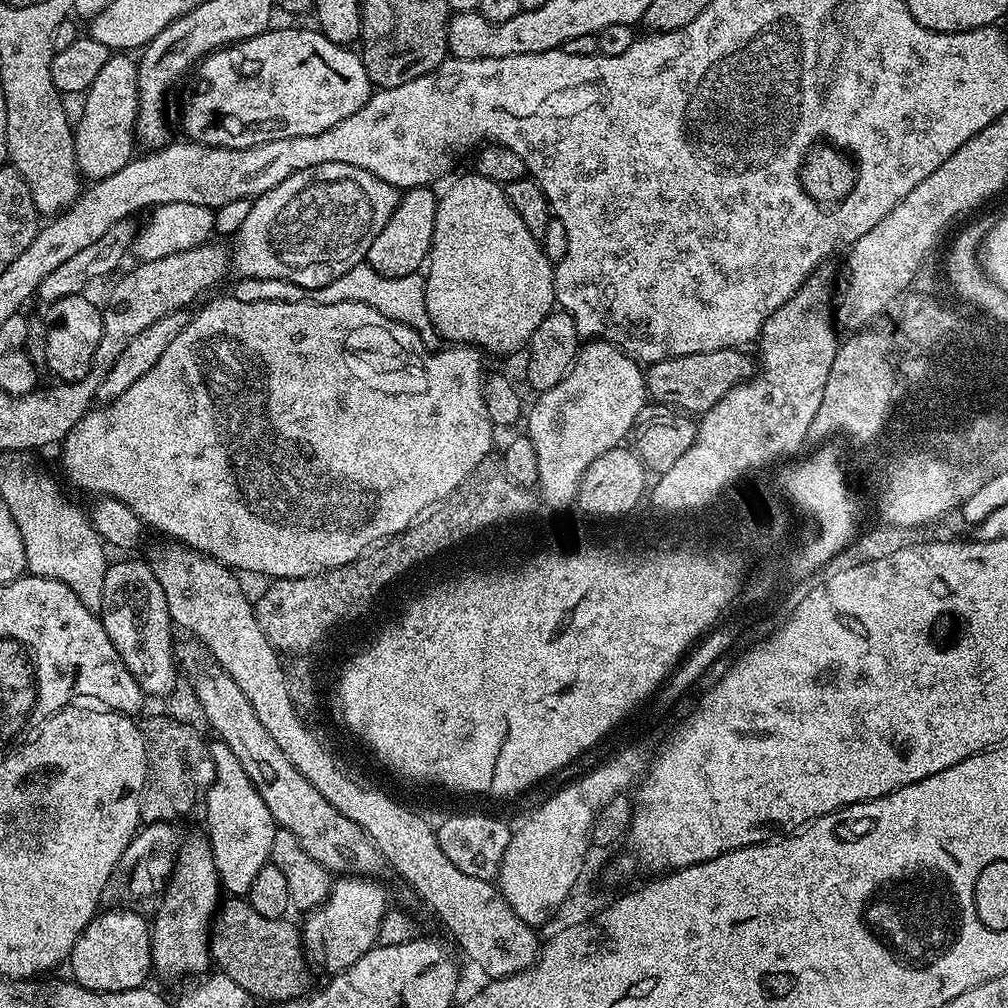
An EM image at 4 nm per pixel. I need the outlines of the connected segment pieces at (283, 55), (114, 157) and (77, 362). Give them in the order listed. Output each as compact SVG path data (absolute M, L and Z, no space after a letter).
M276 28L258 34L249 40L240 40L236 44L229 44L209 52L194 69L196 81L192 84L192 93L188 96L188 105L184 108L184 132L189 141L198 144L209 144L215 148L249 148L262 142L270 142L278 138L290 138L291 136L309 136L310 134L322 134L322 130L330 130L330 126L338 126L342 118L350 118L354 110L358 110L368 100L374 91L374 85L368 79L366 66L359 55L352 53L351 47L330 42L319 30L312 32L308 28Z
M109 55L106 66L102 66L98 78L94 78L83 97L84 109L80 112L80 121L77 119L74 124L76 161L81 177L88 182L110 178L110 174L118 174L122 166L134 159L132 140L134 144L140 87L137 61L128 56L131 55Z
M87 295L67 296L61 300L51 301L47 305L46 315L46 368L56 375L60 382L81 380L90 370L94 362L94 354L100 347L102 338L103 311L92 300L87 300Z

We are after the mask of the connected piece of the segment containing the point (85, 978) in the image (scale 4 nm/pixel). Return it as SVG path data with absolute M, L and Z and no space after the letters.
M128 908L101 911L86 926L70 957L71 979L95 992L121 992L145 987L153 975L152 934L147 919Z

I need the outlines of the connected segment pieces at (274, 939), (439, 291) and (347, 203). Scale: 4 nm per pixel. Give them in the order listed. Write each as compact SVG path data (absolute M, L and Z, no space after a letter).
M225 899L219 905L210 929L210 947L215 967L234 978L242 990L261 1001L279 1002L303 997L309 991L308 983L312 980L308 973L310 964L302 947L301 929L297 925L295 928L290 921L288 918L262 918L262 914L258 914L258 910L254 910L247 899Z
M471 175L454 181L436 202L434 238L424 276L426 314L429 325L453 345L509 354L523 349L534 330L538 330L542 318L553 311L556 304L554 264L546 258L543 243L526 230L526 222L518 218L518 210L510 206L503 187L485 176Z
M322 162L322 166L310 166L310 170L290 174L290 178L286 178L286 182L278 182L278 186L274 186L274 190L266 190L266 194L257 196L252 201L250 214L246 214L246 222L242 222L239 232L234 237L236 248L234 244L234 251L230 256L231 267L238 275L245 276L245 281L248 282L254 280L285 280L291 284L296 284L301 290L321 288L338 278L342 278L354 266L365 263L370 250L370 242L374 242L374 238L378 238L378 234L382 234L382 226L386 226L390 214L394 214L397 203L397 189L379 180L374 174L370 174L366 170L358 170L358 166L346 166L346 162Z

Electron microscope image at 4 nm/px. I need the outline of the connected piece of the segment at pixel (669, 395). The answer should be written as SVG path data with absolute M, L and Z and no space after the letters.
M723 348L702 354L671 356L657 364L647 365L649 397L657 404L666 404L688 414L709 412L727 392L752 379L754 360L746 353L738 348Z

